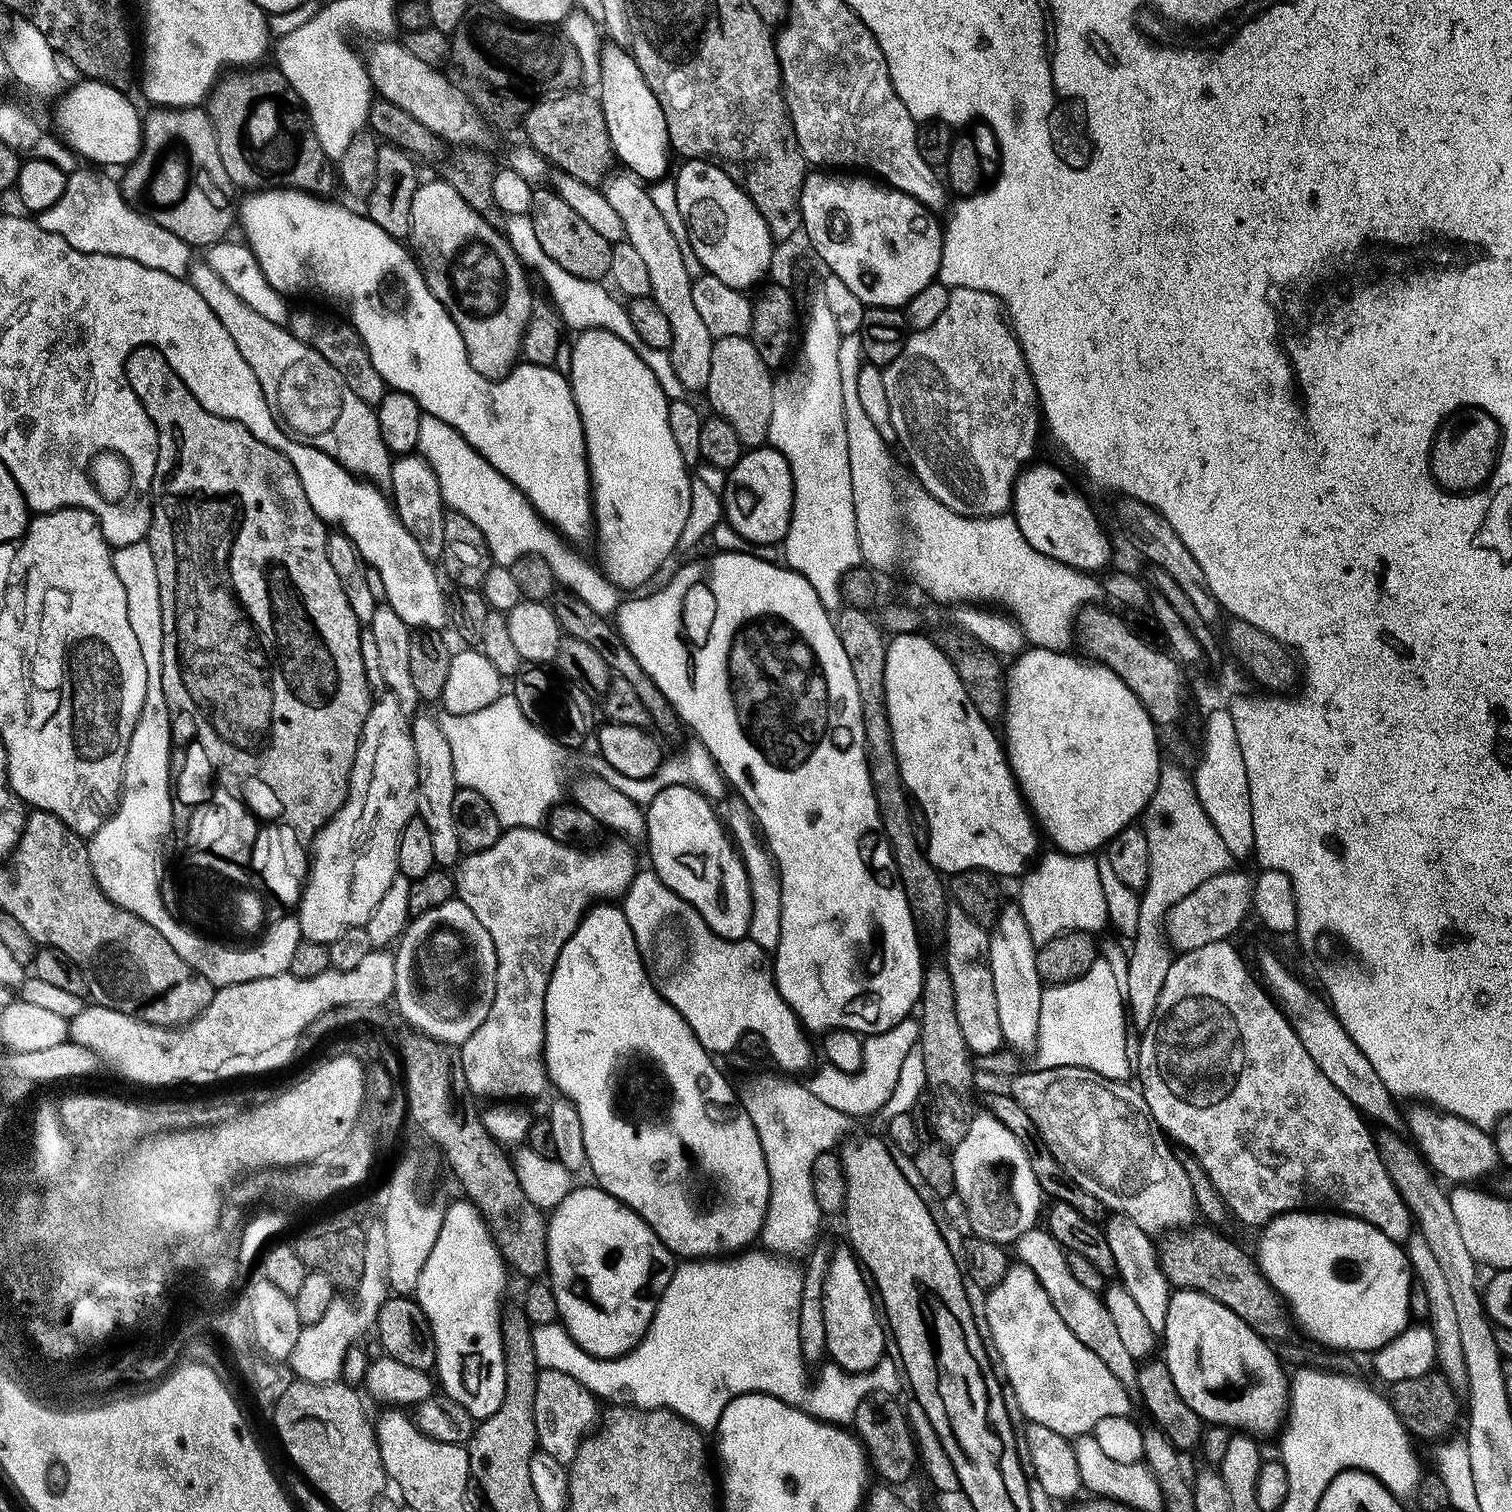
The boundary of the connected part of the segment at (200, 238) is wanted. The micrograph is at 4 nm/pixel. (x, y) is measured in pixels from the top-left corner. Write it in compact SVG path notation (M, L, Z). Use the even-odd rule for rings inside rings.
M203 107L195 108L161 108L151 109L152 113L143 117L144 142L140 145L140 155L123 169L124 177L119 177L120 192L129 206L150 218L158 226L178 234L182 242L196 250L207 250L211 244L219 244L229 235L228 232L238 220L238 204L232 201L234 185L222 166L218 154L218 138L214 134L214 122L210 122ZM172 156L172 172L164 168Z

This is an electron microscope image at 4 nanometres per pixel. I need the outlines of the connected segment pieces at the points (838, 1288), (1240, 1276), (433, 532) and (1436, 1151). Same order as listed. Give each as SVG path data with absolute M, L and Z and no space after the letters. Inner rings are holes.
M834 1247L826 1271L823 1317L826 1324L827 1359L848 1372L869 1372L885 1359L886 1328L860 1259L851 1247ZM873 1300L873 1301L872 1301ZM879 1362L879 1363L878 1363Z
M1212 1226L1183 1230L1165 1235L1158 1244L1158 1259L1173 1289L1189 1288L1220 1300L1226 1310L1234 1310L1242 1322L1246 1322L1263 1340L1277 1342L1294 1332L1294 1324L1283 1299L1274 1286L1260 1273L1260 1266L1232 1240L1223 1236L1223 1231Z
M409 454L393 459L390 503L396 509L396 517L400 519L402 526L406 526L406 530L414 534L414 542L422 546L422 554L426 554L430 561L439 561L443 557L446 542L446 505L438 486L438 478L423 456Z
M1424 1102L1413 1103L1409 1108L1412 1109L1406 1112L1406 1128L1407 1131L1412 1131L1411 1143L1441 1181L1453 1180L1460 1184L1463 1180L1480 1180L1483 1176L1491 1177L1501 1167L1496 1141L1485 1129L1476 1128L1473 1124Z

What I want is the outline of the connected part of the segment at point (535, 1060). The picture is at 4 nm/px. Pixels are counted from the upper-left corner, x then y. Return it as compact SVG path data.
M510 828L501 831L498 842L494 842L494 846L486 846L486 850L481 852L467 853L461 859L454 872L456 896L463 904L470 906L470 910L474 910L474 918L478 918L478 922L482 922L482 926L486 926L486 934L490 934L490 942L494 942L494 954L496 955L494 1002L490 1006L490 1014L486 1014L482 1026L478 1026L478 1030L474 1030L474 1034L470 1034L470 1038L466 1038L458 1048L458 1072L462 1077L463 1087L465 1084L474 1095L493 1096L496 1099L493 1101L496 1102L516 1102L519 1096L540 1096L544 1091L549 1091L548 1071L544 1068L544 1003L552 971L558 962L558 954L562 954L562 946L566 946L566 942L572 937L580 921L583 920L585 912L597 902L615 901L628 891L628 887L638 871L636 852L632 848L635 847L629 841L623 838L612 838L609 844L604 844L601 848L592 848L589 852L583 852L585 850L583 847L558 842L549 836L547 831L540 828Z

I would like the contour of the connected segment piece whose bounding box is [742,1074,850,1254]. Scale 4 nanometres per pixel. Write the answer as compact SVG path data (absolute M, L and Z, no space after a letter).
M776 1074L780 1076L756 1076L748 1084L748 1089L742 1092L742 1107L745 1112L748 1113L750 1122L754 1122L754 1130L758 1134L758 1138L762 1142L762 1154L766 1158L766 1170L770 1174L770 1202L768 1203L768 1210L766 1212L766 1218L764 1219L764 1225L760 1231L758 1240L762 1245L765 1244L772 1252L803 1252L807 1253L812 1248L814 1241L821 1235L820 1232L820 1220L822 1221L822 1213L818 1202L814 1202L814 1182L812 1181L812 1171L814 1170L814 1158L818 1158L818 1154L823 1152L833 1151L849 1135L848 1125L850 1125L849 1116L844 1113L839 1113L838 1110L834 1110L831 1106L826 1106L821 1099L816 1098L810 1094L807 1090L805 1083L796 1082L794 1078L787 1078L785 1075Z

